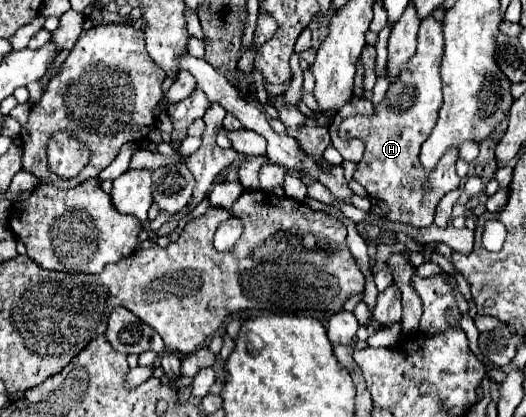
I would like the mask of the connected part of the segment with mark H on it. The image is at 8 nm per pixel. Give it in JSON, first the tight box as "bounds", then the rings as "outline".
{"bounds":[340,17,460,227],"outline":[[[426,17],[420,23],[418,29],[418,47],[416,47],[416,55],[402,65],[400,75],[396,77],[394,83],[390,83],[390,89],[386,93],[386,97],[374,107],[374,113],[368,117],[362,115],[354,115],[346,121],[342,121],[340,125],[340,133],[342,137],[356,137],[360,141],[364,141],[364,154],[362,159],[356,163],[356,171],[354,171],[354,179],[366,189],[366,193],[370,197],[376,197],[380,201],[384,201],[388,205],[388,213],[386,219],[388,221],[398,221],[398,223],[410,223],[414,227],[428,227],[434,223],[434,209],[440,203],[440,199],[452,191],[458,189],[460,185],[460,177],[456,175],[456,161],[458,161],[458,147],[450,147],[444,157],[438,161],[434,173],[426,173],[418,153],[422,143],[426,141],[426,137],[432,133],[436,119],[438,119],[438,111],[442,107],[442,83],[440,83],[440,73],[438,73],[438,65],[442,61],[442,23],[434,21],[432,17]]]}

